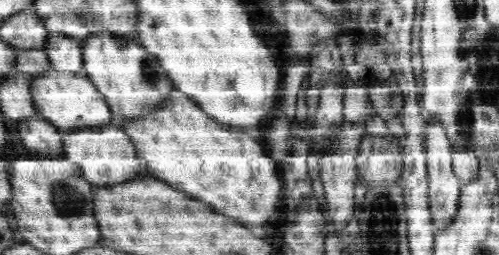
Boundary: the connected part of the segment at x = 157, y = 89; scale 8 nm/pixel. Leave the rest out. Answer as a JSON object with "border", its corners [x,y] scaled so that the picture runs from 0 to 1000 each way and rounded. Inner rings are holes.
{"border":[[[214,129],[188,133],[172,149],[166,204],[164,286],[206,365],[226,455],[232,455],[220,478],[224,490],[236,486],[240,471],[273,471],[321,431],[325,408],[337,400],[341,361],[351,353],[341,298],[313,220],[271,157]]]}

